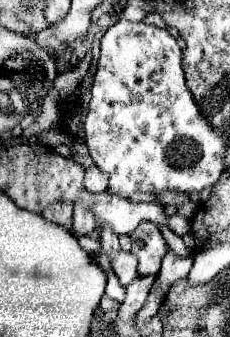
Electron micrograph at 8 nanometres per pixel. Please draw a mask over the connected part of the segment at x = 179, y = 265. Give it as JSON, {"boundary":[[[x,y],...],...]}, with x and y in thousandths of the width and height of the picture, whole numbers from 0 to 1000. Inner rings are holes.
{"boundary":[[[726,742],[717,766],[709,766],[709,783],[700,783],[700,801],[691,801],[691,813],[683,813],[683,831],[674,831],[683,866],[726,872],[726,861],[735,861],[770,831],[813,825],[830,789],[839,789],[839,766],[787,766],[787,760],[770,760],[761,748]]]}

